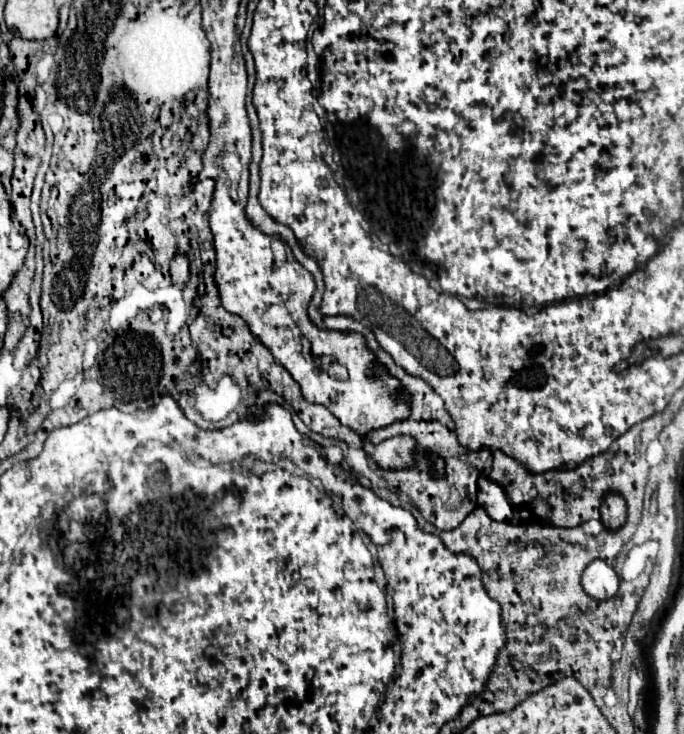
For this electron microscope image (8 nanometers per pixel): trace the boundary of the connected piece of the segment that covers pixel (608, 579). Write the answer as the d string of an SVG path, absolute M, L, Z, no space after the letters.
M594 560L582 574L582 588L590 598L600 602L604 598L614 598L618 592L618 574L610 564Z

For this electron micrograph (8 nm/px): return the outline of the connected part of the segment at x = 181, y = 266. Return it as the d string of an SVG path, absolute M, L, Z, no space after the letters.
M176 256L176 258L172 260L170 274L172 274L174 286L184 288L184 284L188 282L188 262L184 262L184 256Z

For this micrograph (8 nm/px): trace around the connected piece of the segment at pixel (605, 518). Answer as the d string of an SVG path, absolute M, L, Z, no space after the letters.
M606 494L604 502L600 506L602 524L608 526L608 530L618 530L626 522L626 502L618 494Z

